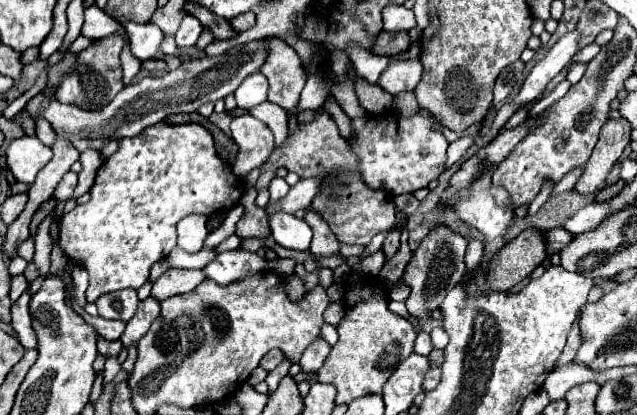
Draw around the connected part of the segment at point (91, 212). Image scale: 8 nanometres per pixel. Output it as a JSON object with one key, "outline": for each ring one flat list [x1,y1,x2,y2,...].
{"outline":[[165,121,157,123,157,125,151,125,147,127,145,131,141,131,141,135,137,137,125,137,121,139,121,145,119,145,119,151,115,155,111,155,107,161,103,161,101,169,97,171,97,177,95,177,95,185,91,187,91,201,85,203,85,205,77,205,71,213,65,213,61,217,61,227,59,227,59,247,63,249,63,253,75,261,79,267,85,267,87,273,89,273,89,289,87,289,87,301,89,303,95,303,97,297,105,295,105,293,111,293,111,291,119,291,119,289,125,289,125,287,133,287,133,289,139,289,147,279,149,279,149,271,153,267,153,263,165,259,171,249,175,247,175,225,187,217,187,215,211,215,215,211,229,211,237,205,237,201,241,199,241,191,239,191,239,177,233,175,231,167,219,159,217,151,213,149,213,135,207,127,199,125,199,123,187,123,187,125,167,125]]}

